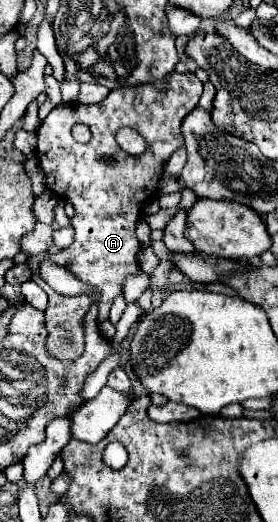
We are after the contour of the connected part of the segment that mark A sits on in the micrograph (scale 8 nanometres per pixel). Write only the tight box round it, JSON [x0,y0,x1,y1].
[37,71,203,323]

